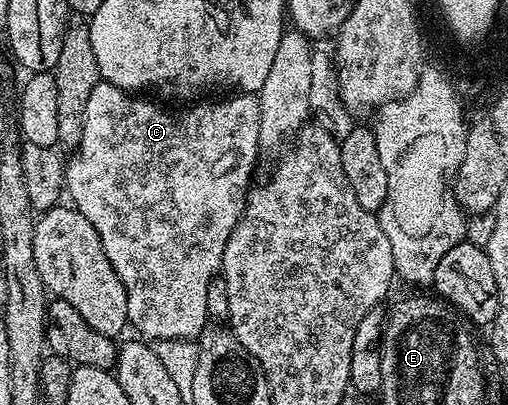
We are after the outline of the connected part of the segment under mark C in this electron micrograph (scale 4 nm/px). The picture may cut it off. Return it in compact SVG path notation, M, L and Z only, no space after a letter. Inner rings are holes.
M100 82L92 94L88 94L88 106L84 106L84 130L80 134L80 142L73 149L74 156L65 161L66 186L69 203L77 208L88 222L92 222L92 230L100 238L104 254L112 264L112 270L120 278L124 290L128 294L128 324L135 328L139 337L147 341L155 340L190 340L202 335L203 328L207 327L206 315L210 312L210 283L222 270L224 246L228 246L228 238L234 227L240 222L242 211L246 209L246 193L252 187L255 179L254 167L260 161L258 143L260 142L260 106L257 95L230 94L227 100L218 100L215 104L194 102L189 106L178 106L173 112L170 108L161 108L150 98L143 98L133 92L125 92L111 84Z

